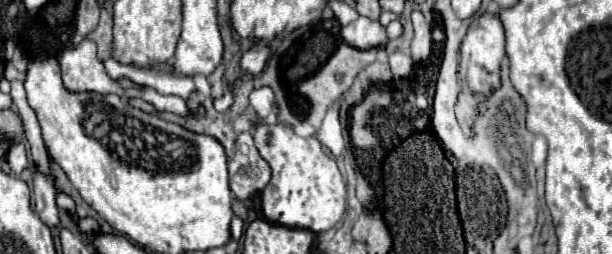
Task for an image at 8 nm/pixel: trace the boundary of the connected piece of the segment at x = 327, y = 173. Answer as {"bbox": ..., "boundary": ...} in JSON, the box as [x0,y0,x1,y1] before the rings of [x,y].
{"bbox":[253,123,347,233],"boundary":[[[261,123],[255,127],[253,137],[255,137],[255,145],[261,157],[271,165],[271,171],[273,171],[271,183],[267,183],[267,187],[261,193],[261,205],[263,205],[265,217],[273,223],[279,223],[291,229],[307,229],[311,233],[321,233],[335,227],[345,213],[347,189],[345,189],[345,181],[335,159],[323,151],[321,143],[313,137],[309,139],[297,137],[291,127],[283,127],[281,123]]]}

